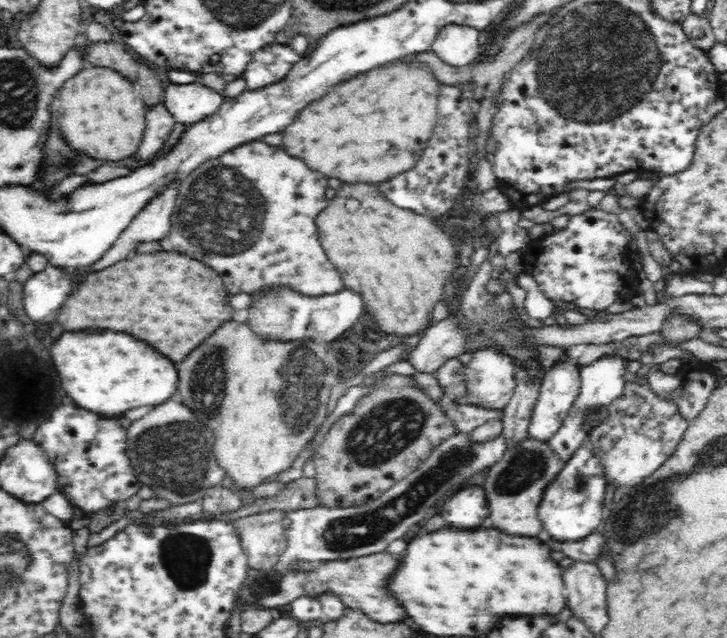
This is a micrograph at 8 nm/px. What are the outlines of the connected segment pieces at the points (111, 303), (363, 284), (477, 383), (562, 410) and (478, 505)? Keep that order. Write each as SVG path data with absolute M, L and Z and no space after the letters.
M156 250L156 252L150 252L150 254L136 254L136 256L132 256L132 258L128 258L128 260L122 260L122 262L118 262L118 264L114 264L112 268L108 268L108 270L104 270L104 272L98 272L98 274L90 274L90 276L86 276L86 280L84 282L80 282L78 284L78 288L62 302L62 306L55 310L56 316L51 316L51 320L56 320L64 330L68 330L68 332L78 332L78 330L88 330L88 328L98 328L98 330L114 330L114 332L126 332L126 334L130 334L130 336L134 336L134 338L138 338L138 340L144 340L144 342L148 342L150 346L154 346L156 350L160 350L162 354L166 354L166 356L170 356L172 360L180 360L180 358L184 358L206 334L210 334L210 330L216 326L216 322L218 320L222 320L222 318L226 318L226 316L230 316L232 314L232 308L230 306L226 306L224 304L224 288L222 288L222 280L220 280L220 276L212 270L212 268L208 268L208 266L204 266L202 262L198 262L198 260L192 260L192 258L188 258L188 256L184 256L184 254L180 254L180 252L162 252L162 250Z
M366 182L366 184L340 184L340 186L336 186L336 188L334 188L334 194L329 193L327 195L327 201L324 208L321 208L313 216L313 221L316 225L318 241L320 241L327 257L337 268L338 274L342 277L343 283L345 284L345 288L362 291L364 299L366 299L366 307L370 307L370 309L376 313L376 318L374 319L376 319L376 323L378 323L380 327L386 329L386 331L394 331L396 333L402 333L404 336L408 336L408 334L414 334L414 332L422 330L424 326L428 326L433 307L441 296L444 279L454 266L453 242L450 237L443 232L442 228L436 225L434 219L426 215L418 214L412 209L402 208L394 204L392 200L386 197L386 193L382 192L379 183L370 184L370 182Z
M486 348L474 350L472 359L465 364L467 393L464 402L482 408L503 410L516 388L515 372L510 355Z
M558 364L545 375L529 424L530 439L545 442L558 432L579 391L579 369Z
M482 487L458 490L440 510L444 522L456 530L478 530L488 516L482 490Z

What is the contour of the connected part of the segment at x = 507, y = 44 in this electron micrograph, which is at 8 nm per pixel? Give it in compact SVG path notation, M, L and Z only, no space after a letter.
M544 14L544 16L540 16L540 18L534 18L532 24L524 24L522 28L518 28L516 32L508 34L504 40L497 43L497 47L495 50L492 50L492 53L490 53L489 50L487 53L483 53L480 58L468 62L468 64L450 64L444 62L444 60L440 59L440 57L433 52L426 52L425 50L418 53L417 56L420 56L422 60L430 65L430 68L438 75L438 79L440 79L443 84L469 86L472 89L474 102L478 106L482 100L496 98L498 89L501 87L504 77L515 68L533 45L535 30L538 28L538 24L550 15L551 14Z

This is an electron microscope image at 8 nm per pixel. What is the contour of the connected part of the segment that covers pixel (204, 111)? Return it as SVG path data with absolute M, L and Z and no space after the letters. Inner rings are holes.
M198 81L170 83L163 90L162 106L176 123L186 126L214 114L224 102L220 94Z

